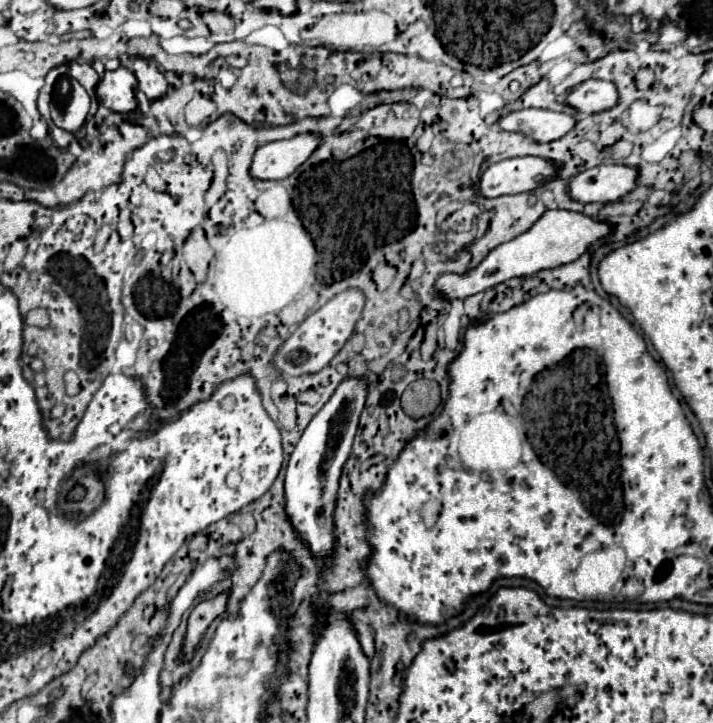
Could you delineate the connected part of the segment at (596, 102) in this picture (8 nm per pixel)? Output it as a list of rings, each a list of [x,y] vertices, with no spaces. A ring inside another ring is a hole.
[[[586,80],[580,86],[572,88],[568,92],[568,104],[582,112],[582,116],[598,114],[604,110],[610,110],[618,104],[620,96],[614,82],[606,80]]]

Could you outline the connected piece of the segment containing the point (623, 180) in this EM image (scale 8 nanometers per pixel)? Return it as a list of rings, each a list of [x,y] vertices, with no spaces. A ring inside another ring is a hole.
[[[600,164],[580,172],[568,186],[568,192],[578,202],[616,202],[634,190],[638,168],[624,164]]]

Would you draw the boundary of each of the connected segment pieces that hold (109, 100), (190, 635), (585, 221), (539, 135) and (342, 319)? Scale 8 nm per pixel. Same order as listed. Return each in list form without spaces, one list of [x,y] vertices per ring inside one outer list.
[[[124,66],[106,72],[96,88],[96,94],[102,100],[102,104],[118,114],[128,114],[138,108],[136,92],[138,92],[136,76]]]
[[[218,594],[212,600],[202,600],[190,614],[188,618],[188,626],[186,626],[186,636],[184,636],[184,644],[182,644],[182,658],[180,660],[192,660],[194,650],[200,646],[202,636],[206,634],[208,626],[212,624],[212,620],[216,616],[220,616],[222,612],[226,612],[226,602],[228,602],[228,594]]]
[[[558,208],[546,210],[532,224],[530,230],[526,230],[524,234],[516,236],[514,240],[504,242],[498,248],[494,248],[476,268],[472,268],[472,272],[466,272],[464,276],[444,274],[438,278],[436,288],[442,294],[442,298],[448,298],[448,300],[466,298],[466,296],[472,296],[486,288],[492,288],[504,280],[518,278],[518,276],[530,276],[530,274],[536,274],[546,268],[556,268],[556,266],[574,262],[590,248],[592,242],[608,236],[610,232],[612,232],[612,226],[608,222],[600,222],[592,216],[586,216],[580,212],[558,210]]]
[[[526,108],[512,112],[500,120],[502,130],[520,132],[536,142],[554,142],[568,134],[576,126],[576,118],[552,112],[552,110],[540,110],[540,108]]]
[[[350,288],[346,292],[336,294],[330,302],[326,302],[322,308],[318,308],[314,314],[310,314],[298,330],[280,346],[274,364],[278,370],[282,370],[286,376],[306,376],[316,374],[324,366],[330,364],[330,360],[340,352],[340,348],[352,338],[354,324],[360,318],[364,308],[364,294],[356,288]]]

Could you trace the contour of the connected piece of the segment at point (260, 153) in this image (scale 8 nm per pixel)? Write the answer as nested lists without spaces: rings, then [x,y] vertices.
[[[300,134],[290,140],[268,142],[254,152],[250,176],[258,180],[282,180],[290,176],[320,144],[316,134]]]

